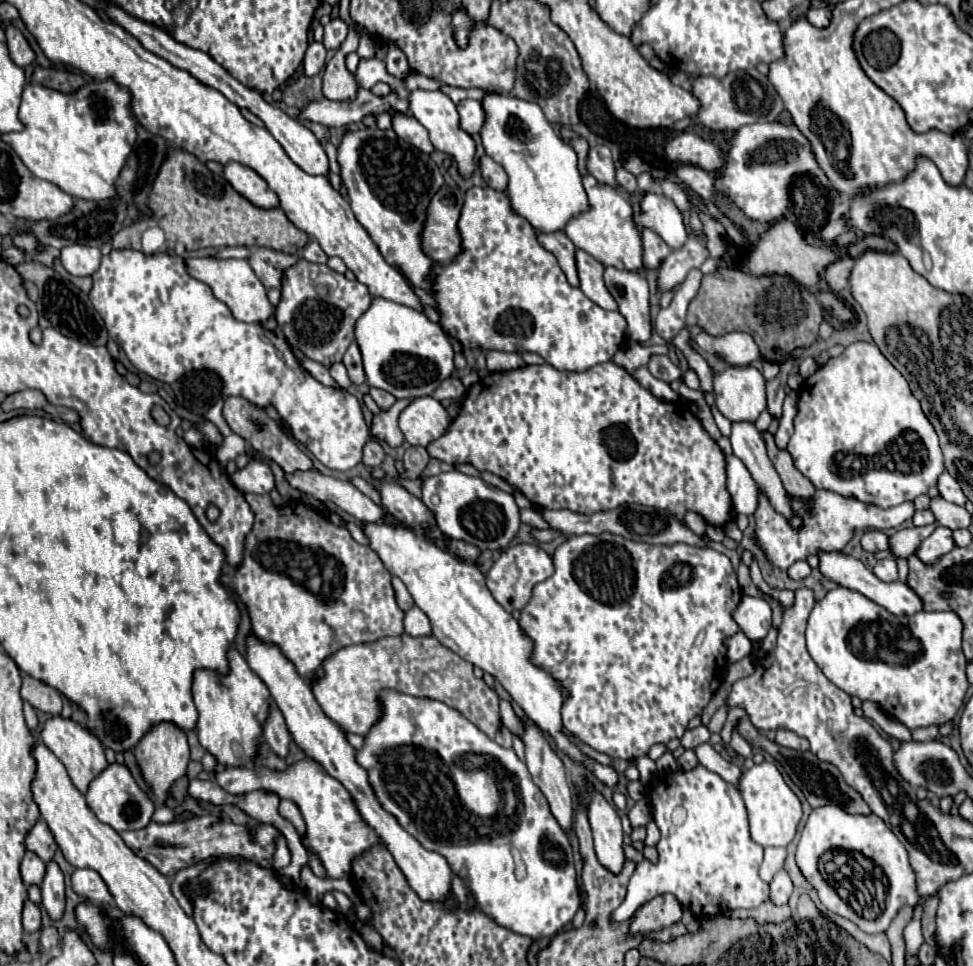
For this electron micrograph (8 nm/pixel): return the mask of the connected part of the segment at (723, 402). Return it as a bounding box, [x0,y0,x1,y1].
[714,367,766,421]

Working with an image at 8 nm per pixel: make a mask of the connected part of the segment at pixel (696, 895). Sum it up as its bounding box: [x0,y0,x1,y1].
[612,763,770,921]

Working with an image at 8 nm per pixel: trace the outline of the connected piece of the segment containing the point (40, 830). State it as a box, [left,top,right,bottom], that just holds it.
[26,819,58,861]

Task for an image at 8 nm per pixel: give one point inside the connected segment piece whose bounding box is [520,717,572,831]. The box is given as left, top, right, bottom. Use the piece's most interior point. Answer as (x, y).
(545, 766)

